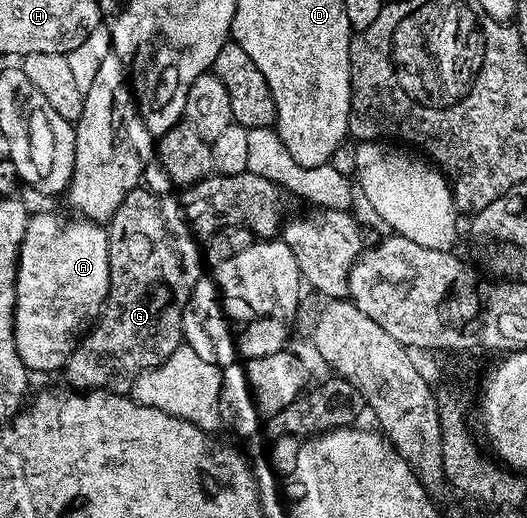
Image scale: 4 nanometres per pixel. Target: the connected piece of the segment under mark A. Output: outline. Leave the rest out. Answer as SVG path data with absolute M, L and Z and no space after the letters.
M44 211L41 215L33 214L28 221L26 237L20 250L20 264L16 270L16 344L22 361L28 367L29 372L56 371L63 368L65 362L72 355L73 349L79 340L83 339L92 330L92 324L100 318L104 309L104 302L108 300L108 286L110 285L110 265L108 264L108 232L99 222L83 217L71 217L63 219L60 215L51 215Z

